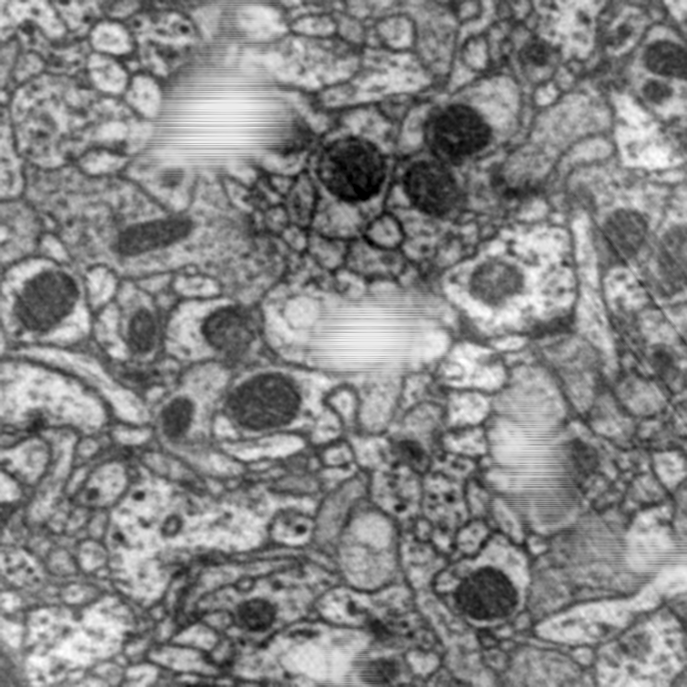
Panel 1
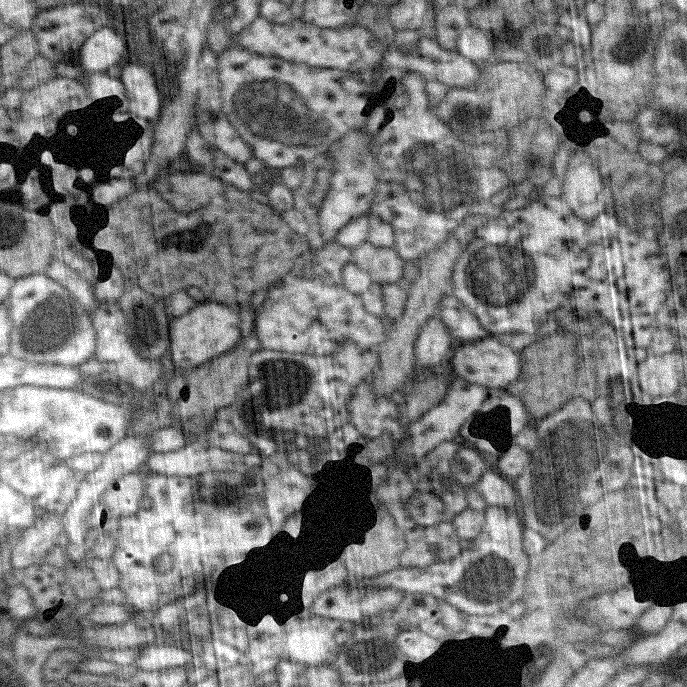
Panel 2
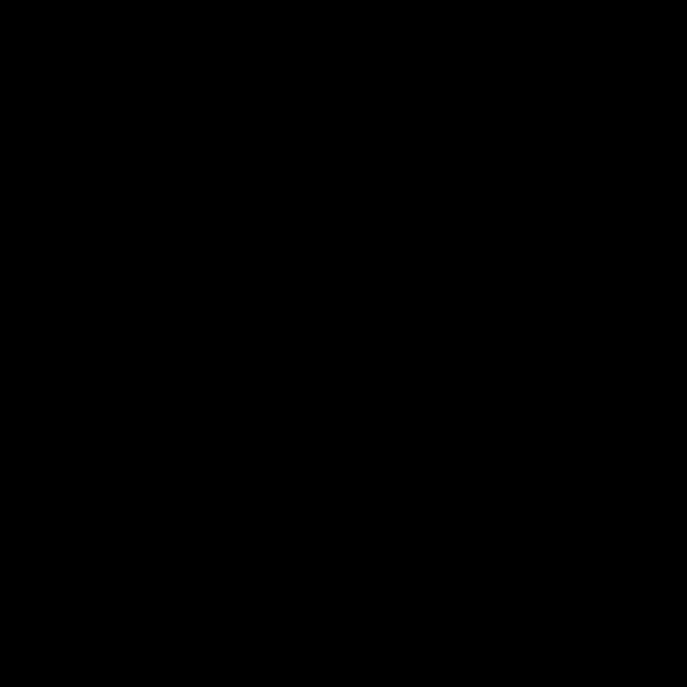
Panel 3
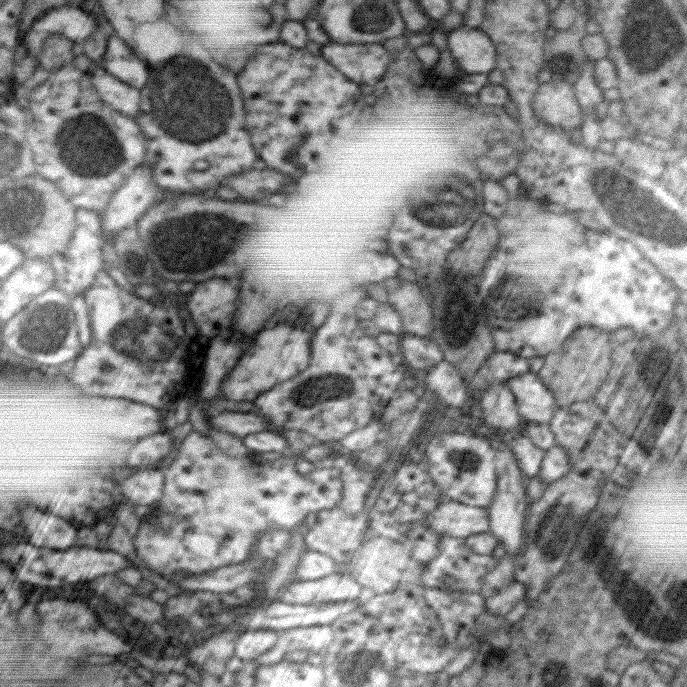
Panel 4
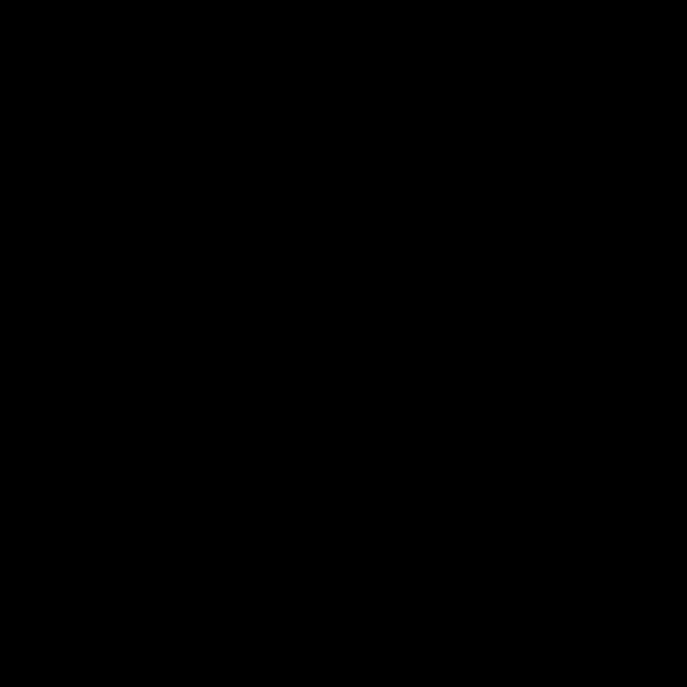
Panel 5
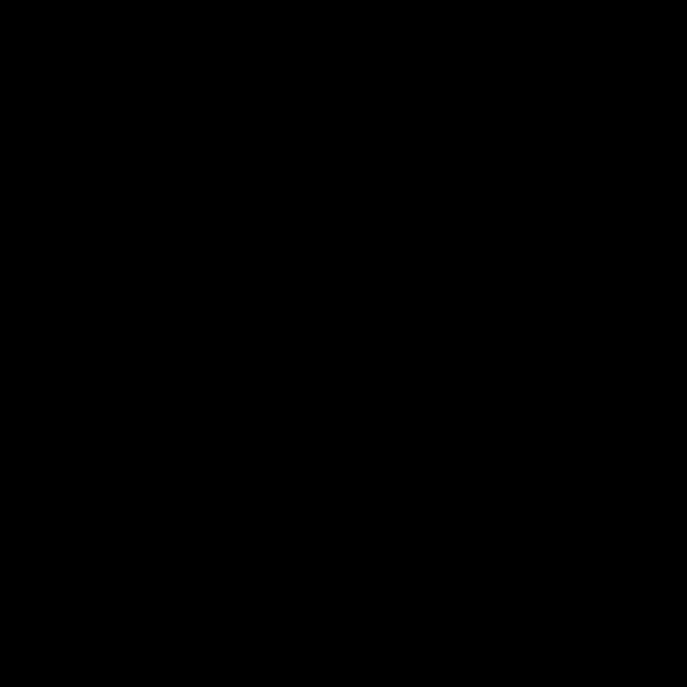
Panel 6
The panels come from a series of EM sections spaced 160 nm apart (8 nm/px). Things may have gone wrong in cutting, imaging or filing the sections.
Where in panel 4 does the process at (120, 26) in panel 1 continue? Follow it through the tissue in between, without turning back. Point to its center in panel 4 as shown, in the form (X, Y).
(72, 22)

